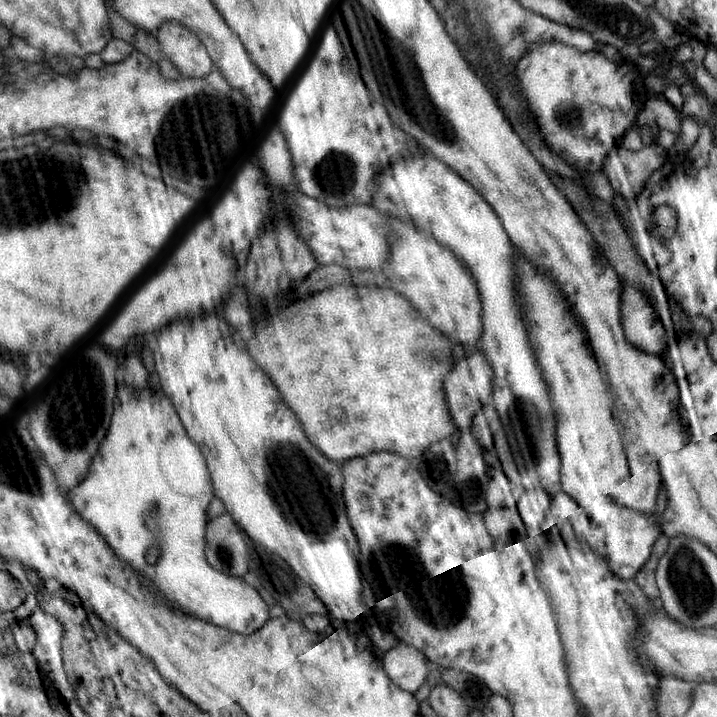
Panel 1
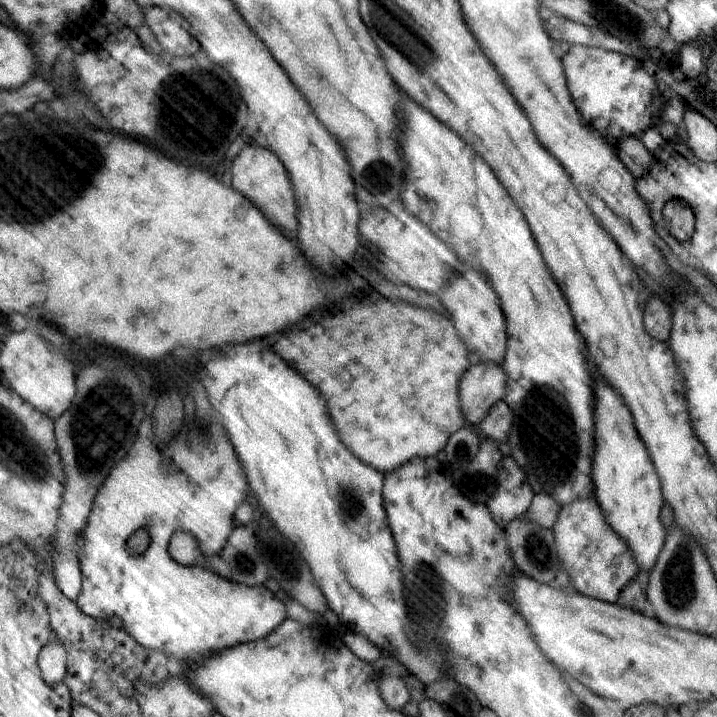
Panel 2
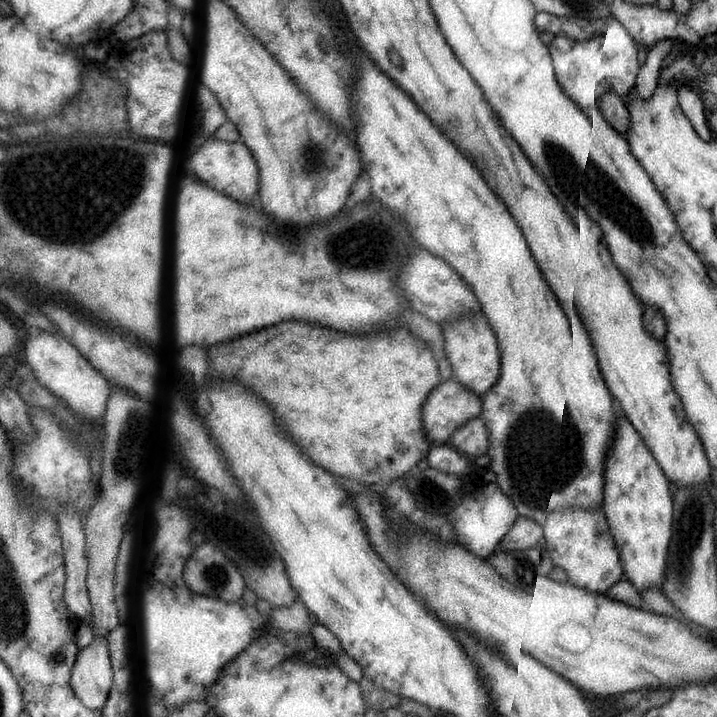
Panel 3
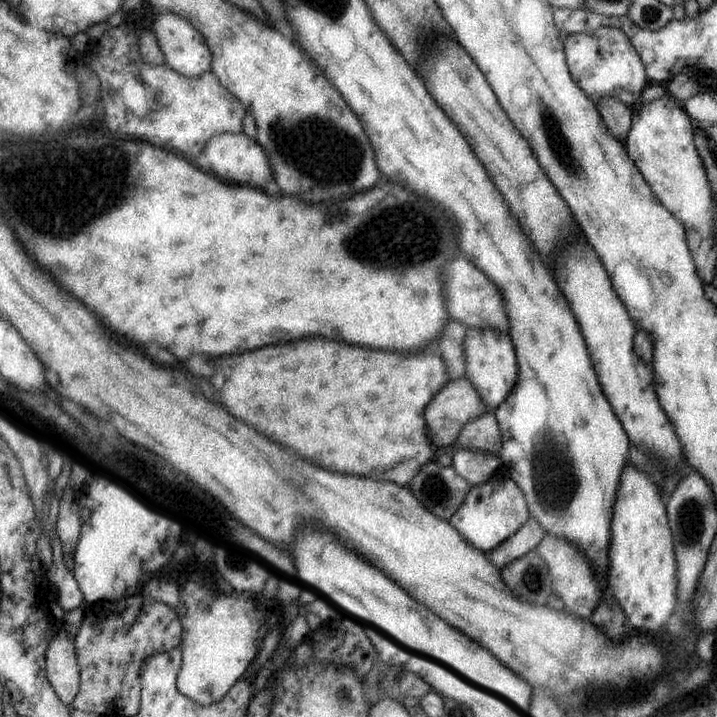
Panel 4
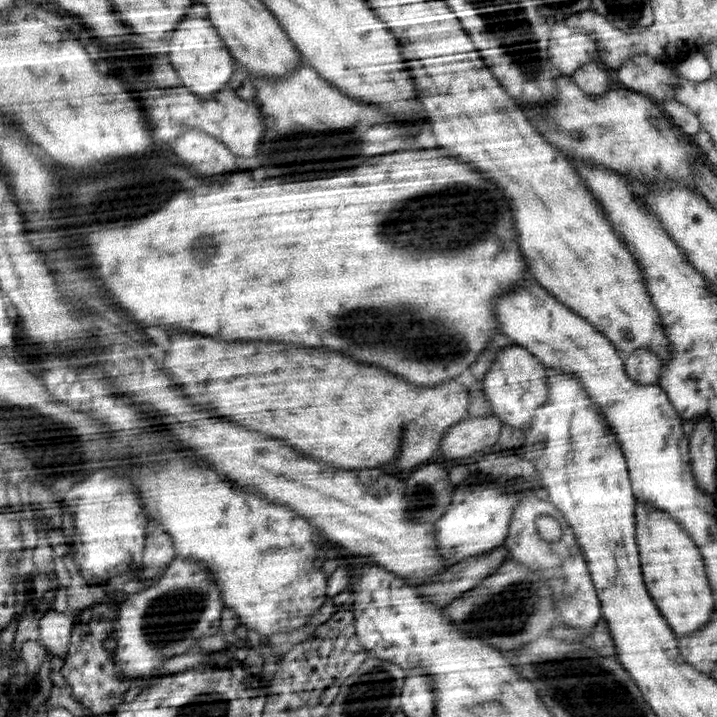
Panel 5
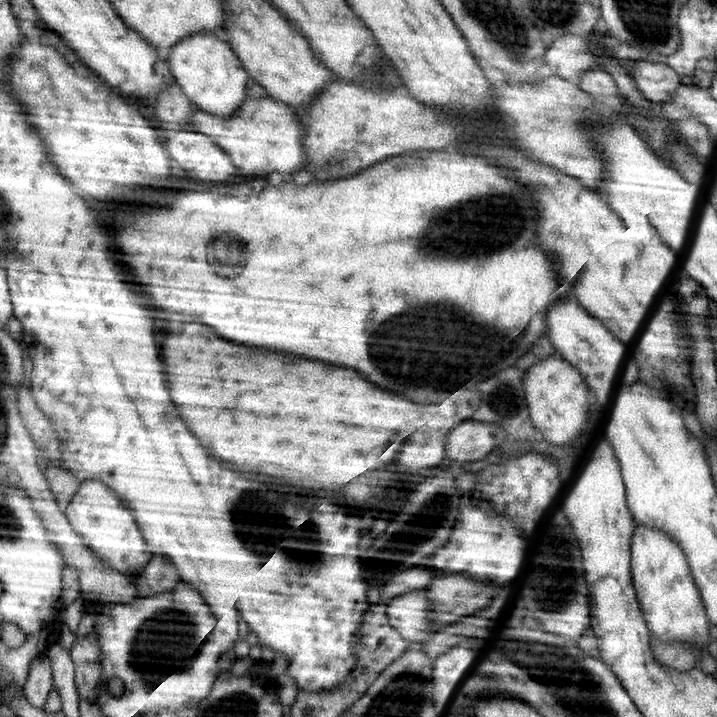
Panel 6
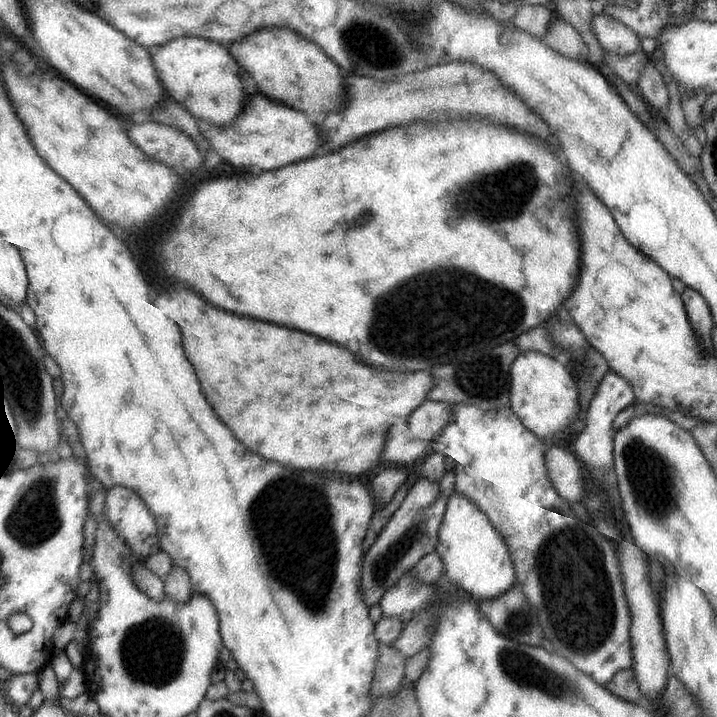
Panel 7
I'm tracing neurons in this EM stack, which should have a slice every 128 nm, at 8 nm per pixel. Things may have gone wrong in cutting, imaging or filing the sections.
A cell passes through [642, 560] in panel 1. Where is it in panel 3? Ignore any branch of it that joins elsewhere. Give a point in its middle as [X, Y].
[581, 542]

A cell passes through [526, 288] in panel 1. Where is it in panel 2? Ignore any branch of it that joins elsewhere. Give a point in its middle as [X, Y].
[630, 494]

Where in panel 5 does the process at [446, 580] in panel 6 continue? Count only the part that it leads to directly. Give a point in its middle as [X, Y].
[468, 573]

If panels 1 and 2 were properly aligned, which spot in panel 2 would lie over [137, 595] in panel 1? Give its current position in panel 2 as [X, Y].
[156, 607]

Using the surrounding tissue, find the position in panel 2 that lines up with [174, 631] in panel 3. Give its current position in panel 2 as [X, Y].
[198, 625]

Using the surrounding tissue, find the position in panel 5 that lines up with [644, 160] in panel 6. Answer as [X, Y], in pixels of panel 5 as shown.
[627, 139]

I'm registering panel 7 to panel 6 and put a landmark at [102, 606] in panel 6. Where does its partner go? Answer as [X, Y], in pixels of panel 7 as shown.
[112, 594]

